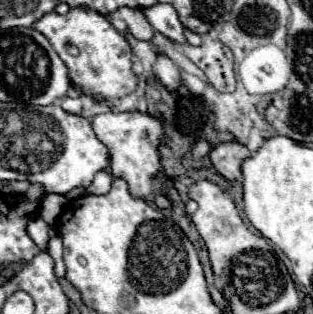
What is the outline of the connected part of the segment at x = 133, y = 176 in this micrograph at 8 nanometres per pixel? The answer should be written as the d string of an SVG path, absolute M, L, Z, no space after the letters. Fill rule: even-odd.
M107 112L107 114L99 114L91 120L91 126L97 134L97 138L109 148L111 152L111 172L117 178L125 178L127 184L129 182L141 182L147 184L151 182L151 178L161 170L161 158L157 152L157 146L161 142L163 136L163 126L161 122L157 122L157 118L149 116L149 114L141 114L141 112ZM125 154L131 154L129 164L125 168Z

